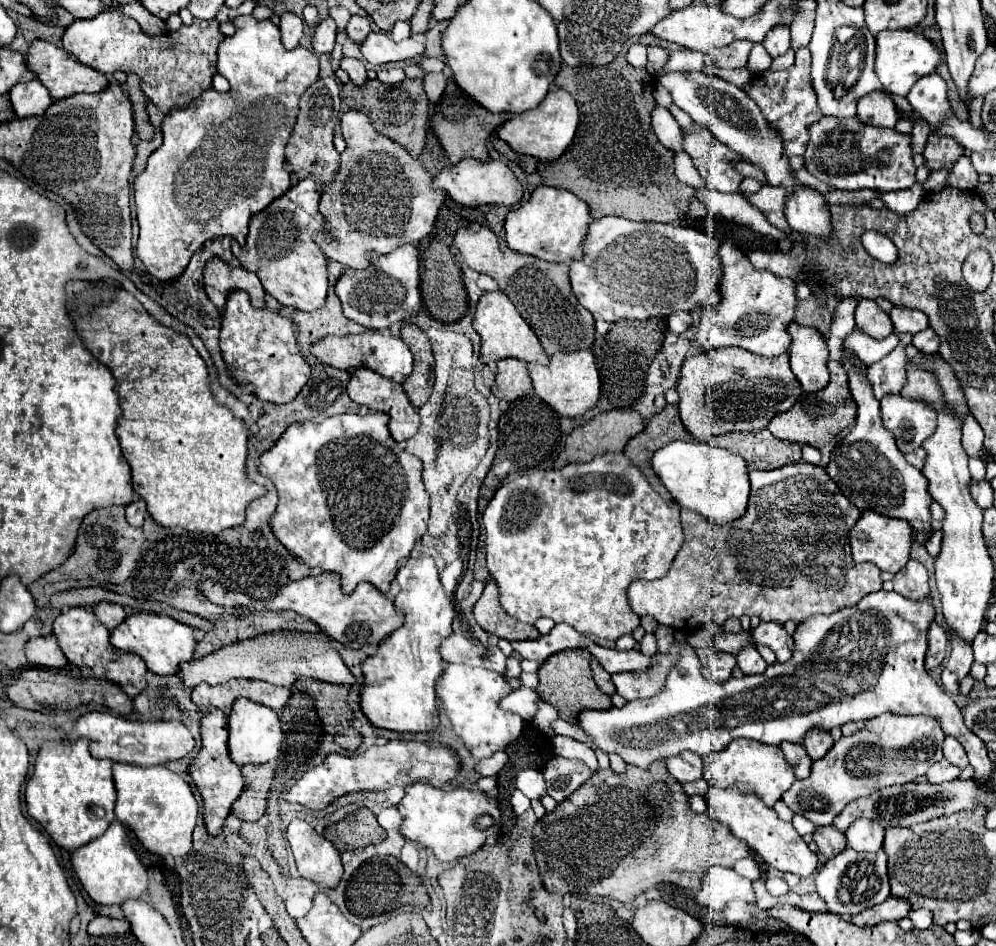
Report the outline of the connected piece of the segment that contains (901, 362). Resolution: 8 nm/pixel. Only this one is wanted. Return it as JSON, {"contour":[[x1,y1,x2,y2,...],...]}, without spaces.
{"contour":[[899,345,887,357,867,367,867,377,873,385,873,395,877,399,883,399,887,393,899,393,903,389,903,381,907,381,905,363,907,363,907,355]]}

